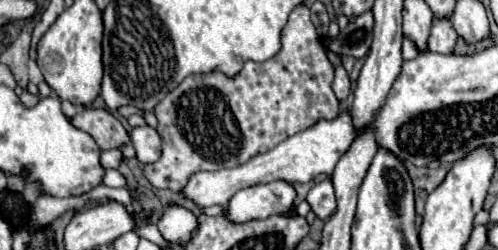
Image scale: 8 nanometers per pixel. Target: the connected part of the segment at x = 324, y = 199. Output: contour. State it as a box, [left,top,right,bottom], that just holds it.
[306,179,336,219]

